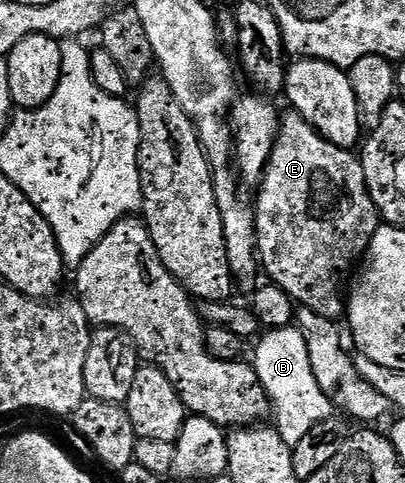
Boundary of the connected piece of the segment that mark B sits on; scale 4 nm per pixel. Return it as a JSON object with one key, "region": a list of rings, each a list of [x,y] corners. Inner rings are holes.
{"region":[[[297,327],[266,331],[257,342],[251,363],[259,374],[263,390],[269,396],[272,419],[277,419],[277,432],[283,438],[283,442],[290,446],[298,444],[316,424],[322,424],[334,415],[333,403],[329,401],[327,394],[323,394],[323,390],[319,390],[319,382],[315,382],[315,374],[311,374],[307,342],[303,342],[303,334]]]}

